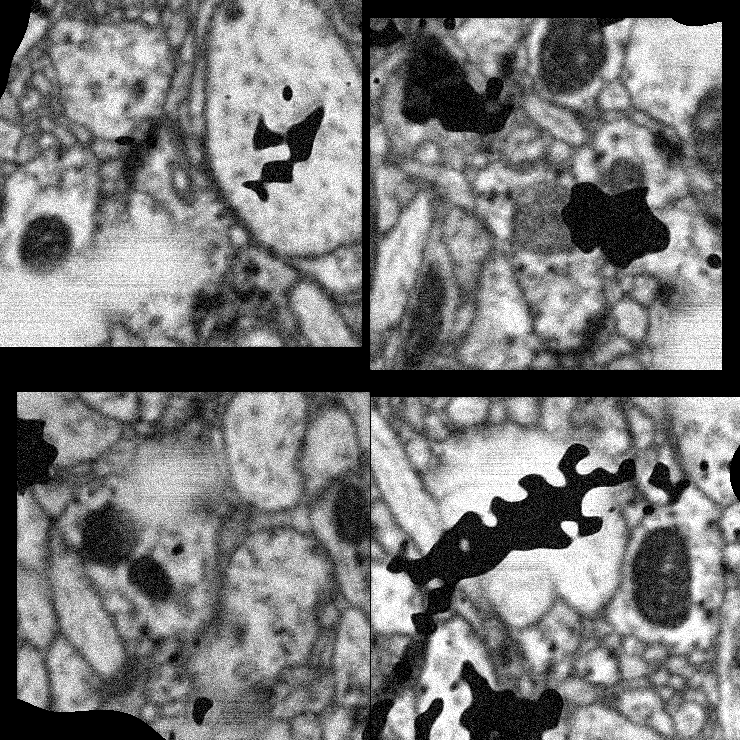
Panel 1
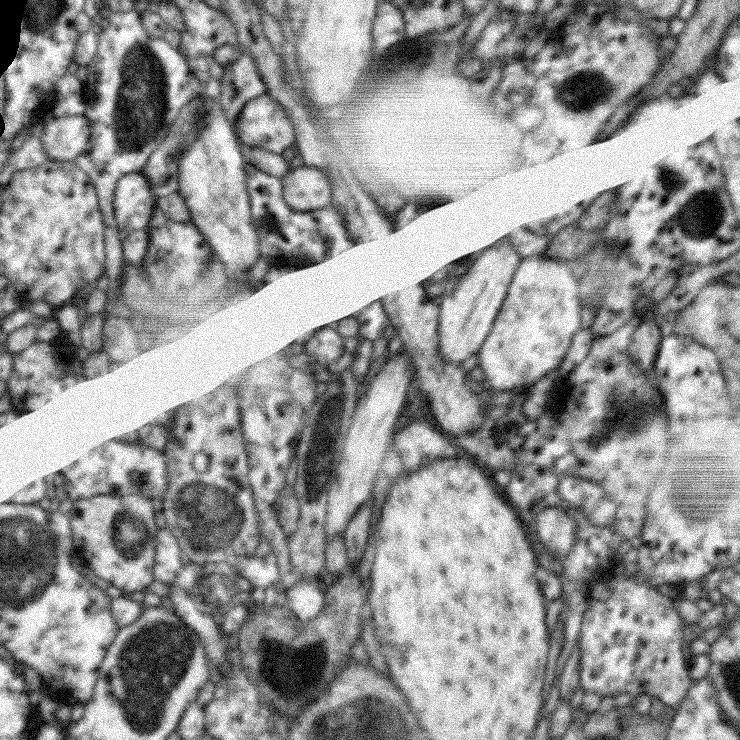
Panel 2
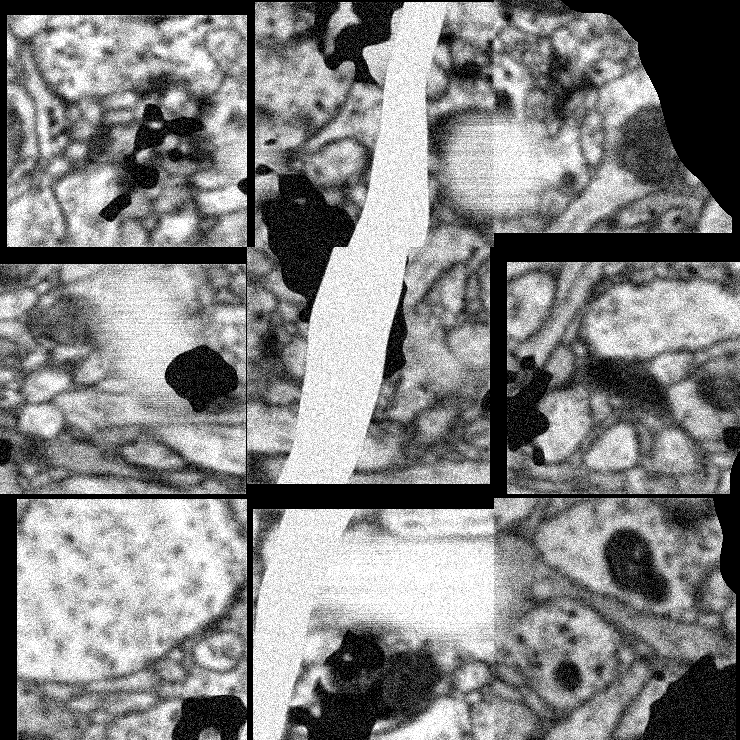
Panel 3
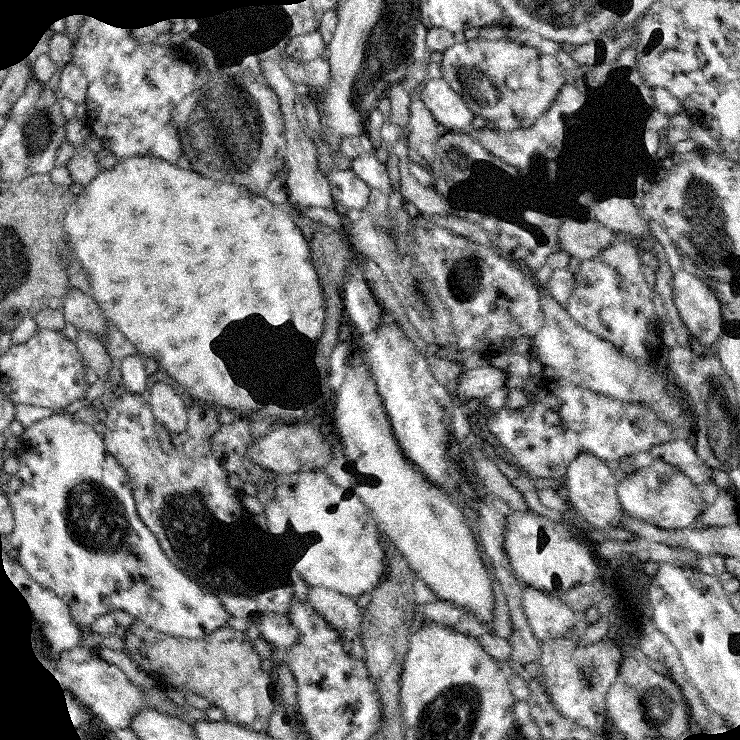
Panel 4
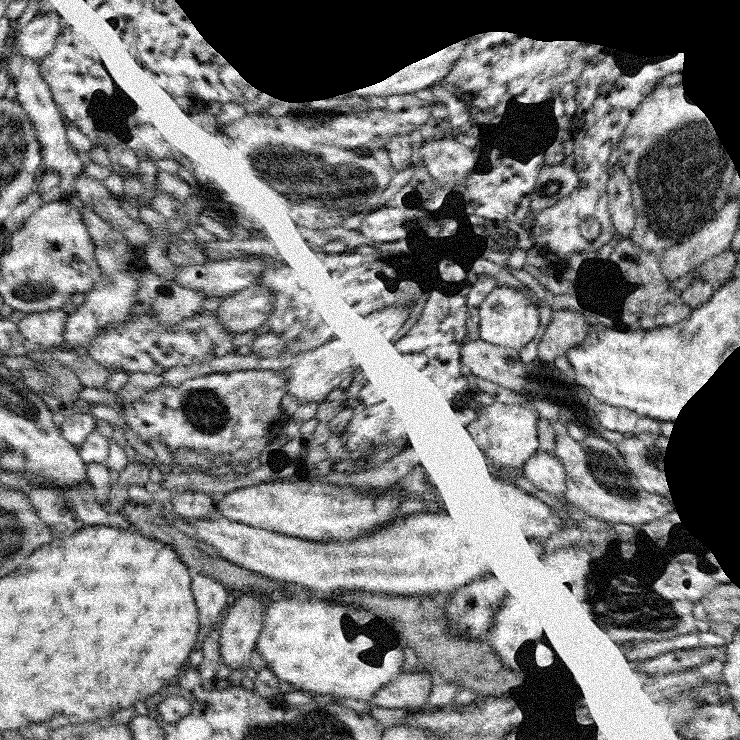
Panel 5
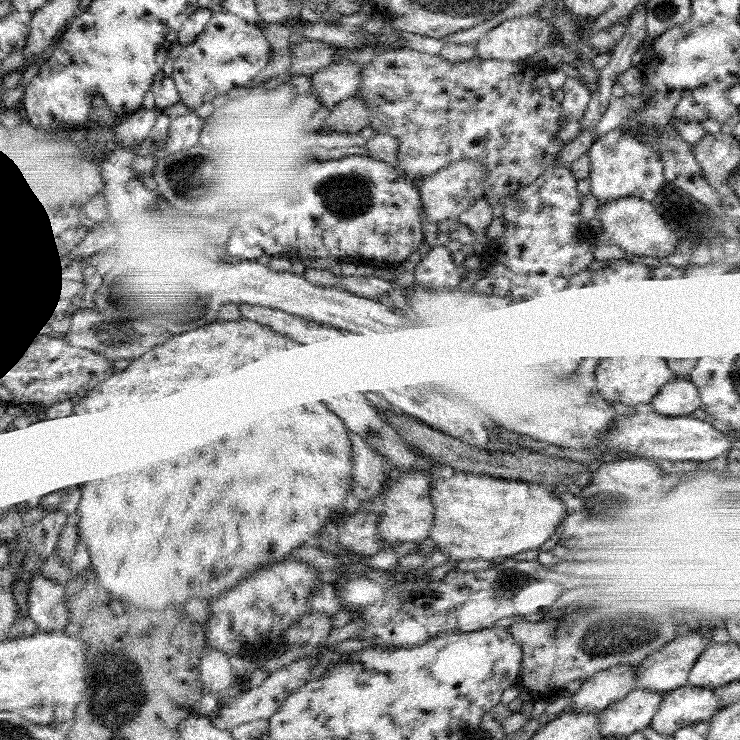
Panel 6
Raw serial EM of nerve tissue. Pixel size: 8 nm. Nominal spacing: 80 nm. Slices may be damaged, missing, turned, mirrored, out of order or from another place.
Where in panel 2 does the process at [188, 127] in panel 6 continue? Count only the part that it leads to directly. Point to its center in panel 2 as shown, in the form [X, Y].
[168, 563]

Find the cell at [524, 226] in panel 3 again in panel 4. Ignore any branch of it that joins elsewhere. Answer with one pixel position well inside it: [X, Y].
[679, 454]

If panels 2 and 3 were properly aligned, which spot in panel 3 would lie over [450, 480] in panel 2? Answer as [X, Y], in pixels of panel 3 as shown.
[238, 545]

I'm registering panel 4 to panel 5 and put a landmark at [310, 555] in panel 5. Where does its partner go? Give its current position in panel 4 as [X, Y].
[385, 461]

